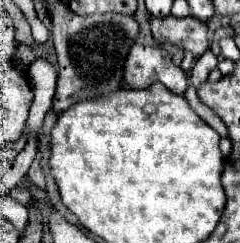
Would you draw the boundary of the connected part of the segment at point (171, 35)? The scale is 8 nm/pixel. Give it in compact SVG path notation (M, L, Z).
M150 16L152 22L152 36L156 44L174 44L176 48L182 48L186 52L192 52L194 58L200 58L208 48L208 24L198 20L198 18L154 18Z

